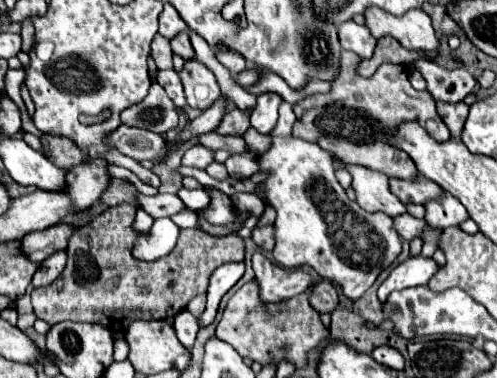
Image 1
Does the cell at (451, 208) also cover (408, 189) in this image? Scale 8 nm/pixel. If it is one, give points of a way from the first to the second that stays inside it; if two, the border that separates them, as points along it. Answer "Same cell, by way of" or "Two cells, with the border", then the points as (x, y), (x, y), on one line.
Two cells, with the border (406, 205), (424, 205), (424, 203), (428, 202), (429, 200), (441, 197), (444, 194), (444, 191)

